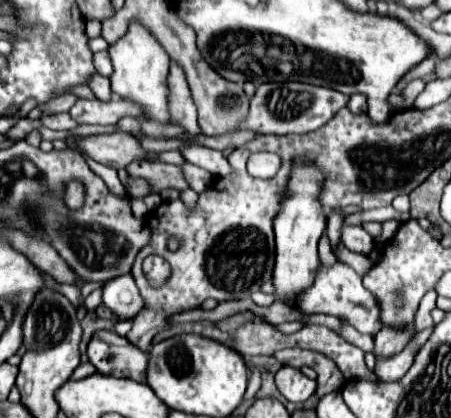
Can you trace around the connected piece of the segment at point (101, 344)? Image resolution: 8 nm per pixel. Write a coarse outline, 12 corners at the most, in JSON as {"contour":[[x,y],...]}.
{"contour":[[96,332],[88,358],[100,374],[146,382],[150,352]]}

